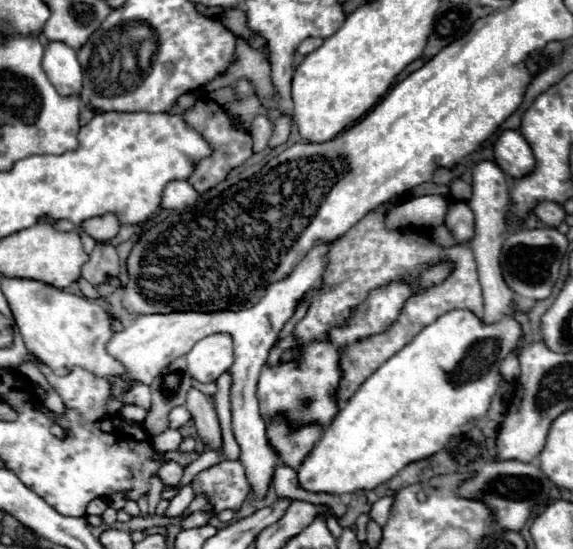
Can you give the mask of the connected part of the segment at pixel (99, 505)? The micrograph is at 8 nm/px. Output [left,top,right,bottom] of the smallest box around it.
[86,498,108,515]

